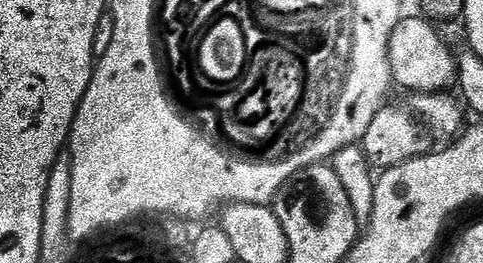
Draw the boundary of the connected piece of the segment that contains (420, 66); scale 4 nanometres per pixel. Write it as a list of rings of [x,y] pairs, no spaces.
[[[424,16],[401,17],[394,36],[390,36],[390,72],[397,87],[415,94],[439,94],[457,81],[457,55],[440,39],[435,25]]]

